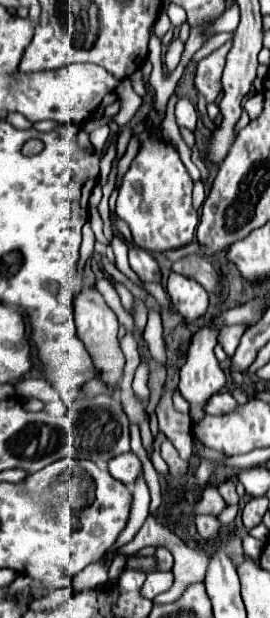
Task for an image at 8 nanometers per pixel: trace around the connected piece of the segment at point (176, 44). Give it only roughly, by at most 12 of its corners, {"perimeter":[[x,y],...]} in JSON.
{"perimeter":[[173,39],[167,55],[167,75],[179,65],[183,43]]}

